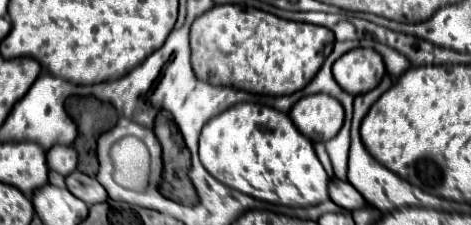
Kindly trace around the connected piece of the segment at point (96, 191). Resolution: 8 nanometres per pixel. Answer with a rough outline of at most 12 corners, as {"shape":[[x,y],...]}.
{"shape":[[81,171],[65,177],[67,189],[87,205],[109,199],[105,187]]}

